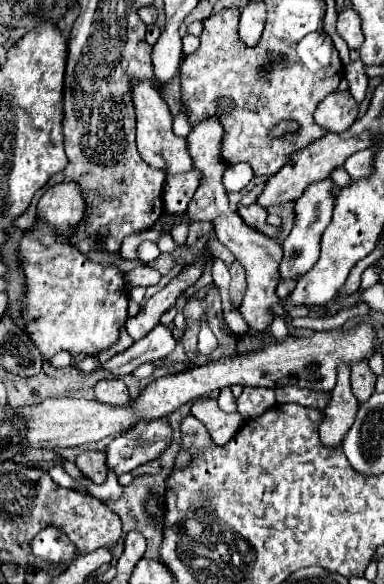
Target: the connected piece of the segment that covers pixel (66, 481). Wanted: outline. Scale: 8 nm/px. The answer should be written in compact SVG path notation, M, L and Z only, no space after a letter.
M54 467L52 471L48 471L48 475L58 483L58 485L62 485L62 487L70 487L70 489L78 489L78 491L82 491L82 493L86 493L88 489L86 487L82 487L82 485L78 485L66 471L64 471L64 467Z

